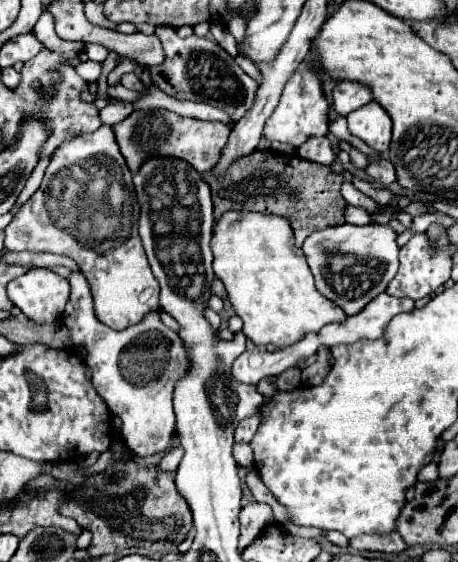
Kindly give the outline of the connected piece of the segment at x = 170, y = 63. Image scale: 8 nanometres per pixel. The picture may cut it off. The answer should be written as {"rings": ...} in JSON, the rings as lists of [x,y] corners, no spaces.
{"rings":[[[156,26],[156,36],[160,36],[166,54],[166,60],[160,66],[148,68],[156,88],[160,88],[176,100],[192,100],[216,106],[230,116],[232,124],[236,124],[252,108],[258,84],[214,40],[198,36],[180,38],[176,30],[170,26]]]}

